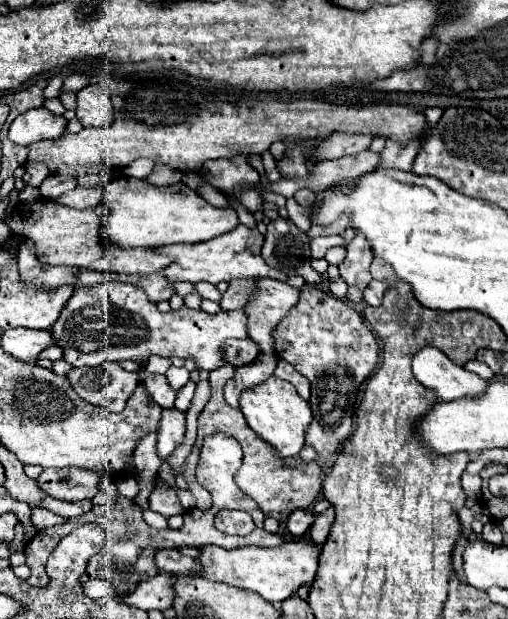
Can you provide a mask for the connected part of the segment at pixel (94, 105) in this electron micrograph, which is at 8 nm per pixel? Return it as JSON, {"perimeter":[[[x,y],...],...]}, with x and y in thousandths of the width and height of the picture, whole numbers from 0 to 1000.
{"perimeter":[[[171,137],[152,150],[152,192],[163,205],[215,205],[222,199],[222,173],[199,137]]]}

